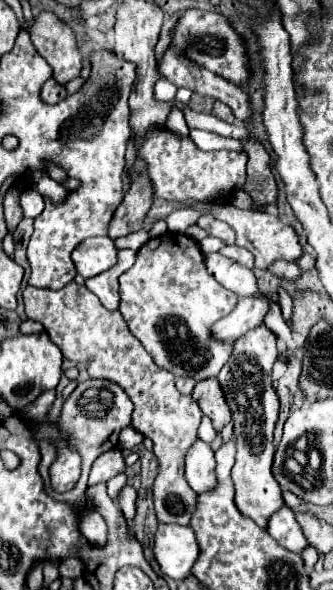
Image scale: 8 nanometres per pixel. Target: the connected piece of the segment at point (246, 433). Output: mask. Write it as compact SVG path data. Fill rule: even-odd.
M259 326L235 342L233 356L229 358L229 362L225 362L217 376L233 414L233 438L237 444L237 456L231 478L235 484L235 504L247 518L263 528L267 526L269 516L283 506L281 488L271 474L275 452L273 428L277 424L281 406L271 380L271 368L277 358L279 348L275 334L267 326Z

